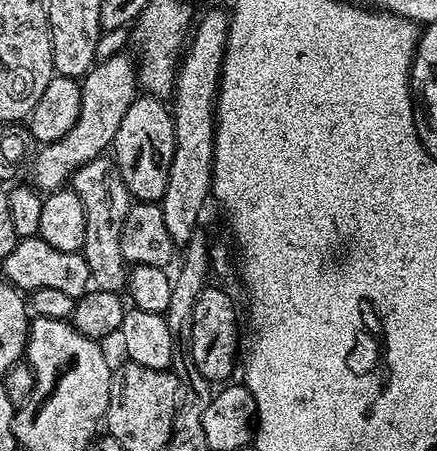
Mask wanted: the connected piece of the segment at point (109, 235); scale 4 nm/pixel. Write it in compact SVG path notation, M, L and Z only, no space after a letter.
M109 155L98 156L92 162L80 166L68 181L76 198L84 206L84 246L81 254L88 262L90 283L99 292L121 293L126 286L128 265L120 254L120 230L132 203L130 192L120 178L120 170Z

